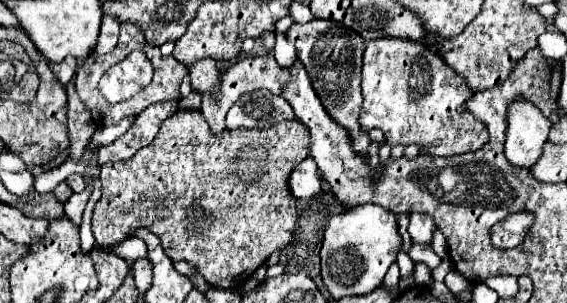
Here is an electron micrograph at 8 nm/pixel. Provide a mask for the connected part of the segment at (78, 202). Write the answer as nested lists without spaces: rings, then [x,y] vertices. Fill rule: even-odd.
[[[85,175],[87,187],[81,193],[73,193],[70,198],[64,203],[64,211],[67,217],[80,228],[82,224],[82,215],[84,208],[91,196],[94,178]]]

